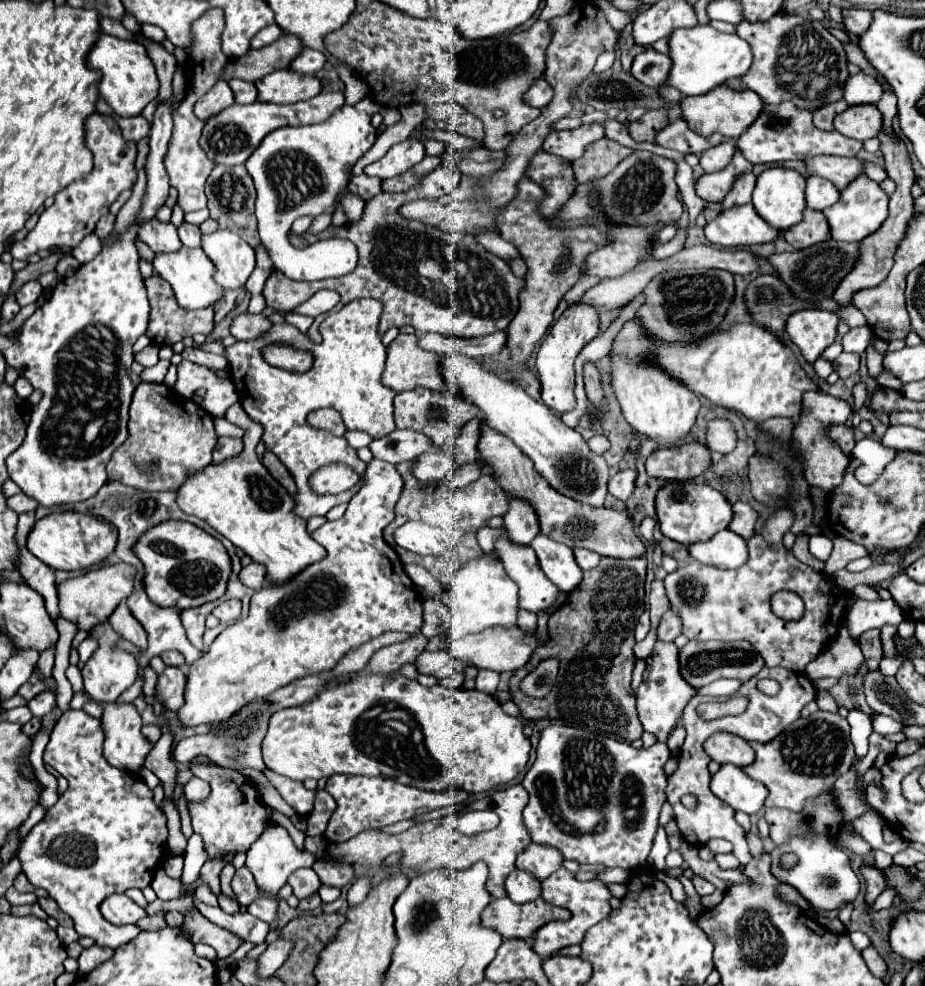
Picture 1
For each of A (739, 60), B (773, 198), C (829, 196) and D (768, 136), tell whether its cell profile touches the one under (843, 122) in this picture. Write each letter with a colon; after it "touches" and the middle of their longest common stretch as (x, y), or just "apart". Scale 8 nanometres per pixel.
A: apart
B: apart
C: apart
D: touches (846, 135)

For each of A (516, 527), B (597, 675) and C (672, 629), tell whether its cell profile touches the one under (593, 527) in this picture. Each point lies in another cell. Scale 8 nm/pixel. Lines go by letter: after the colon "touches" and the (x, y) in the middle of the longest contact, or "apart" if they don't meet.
A: touches (531, 506)
B: touches (623, 558)
C: apart

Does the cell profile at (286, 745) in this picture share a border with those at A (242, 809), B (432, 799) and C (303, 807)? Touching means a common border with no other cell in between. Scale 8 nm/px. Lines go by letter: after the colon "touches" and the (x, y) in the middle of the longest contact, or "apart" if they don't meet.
A: apart
B: touches (402, 783)
C: touches (284, 775)

